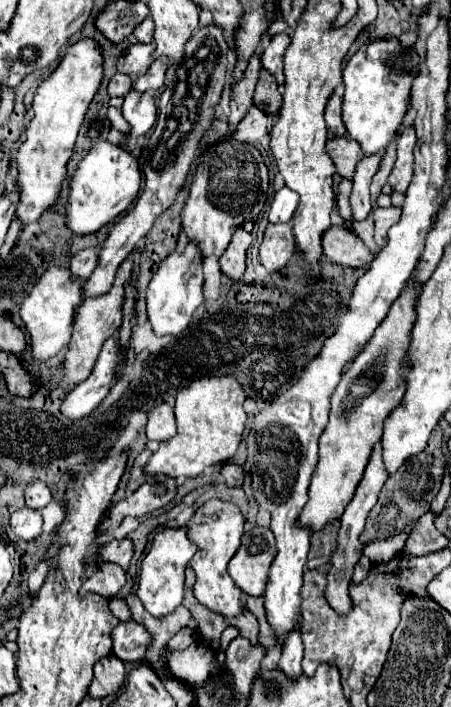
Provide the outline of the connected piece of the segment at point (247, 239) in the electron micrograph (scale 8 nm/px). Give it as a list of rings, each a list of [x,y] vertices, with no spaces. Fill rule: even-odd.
[[[237,228],[233,234],[233,240],[225,254],[219,258],[221,272],[229,276],[231,280],[241,280],[245,274],[245,252],[251,246],[253,238],[245,228]]]

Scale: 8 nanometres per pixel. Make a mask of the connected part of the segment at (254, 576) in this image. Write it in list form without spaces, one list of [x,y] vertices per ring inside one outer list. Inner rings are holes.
[[[255,526],[243,534],[241,548],[229,562],[229,576],[245,594],[263,596],[275,554],[273,532]]]

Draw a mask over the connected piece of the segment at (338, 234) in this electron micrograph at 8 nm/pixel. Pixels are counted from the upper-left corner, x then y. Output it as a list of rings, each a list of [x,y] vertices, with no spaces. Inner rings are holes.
[[[331,226],[323,234],[323,256],[335,264],[351,268],[363,268],[373,260],[373,254],[363,240],[343,226]]]

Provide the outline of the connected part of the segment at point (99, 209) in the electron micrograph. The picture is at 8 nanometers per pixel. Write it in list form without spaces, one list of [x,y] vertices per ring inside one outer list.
[[[99,142],[91,152],[79,162],[71,178],[71,194],[67,208],[67,224],[75,234],[97,232],[101,226],[109,224],[121,212],[125,212],[139,196],[141,190],[141,168],[139,158],[127,148],[119,148],[113,142]]]

